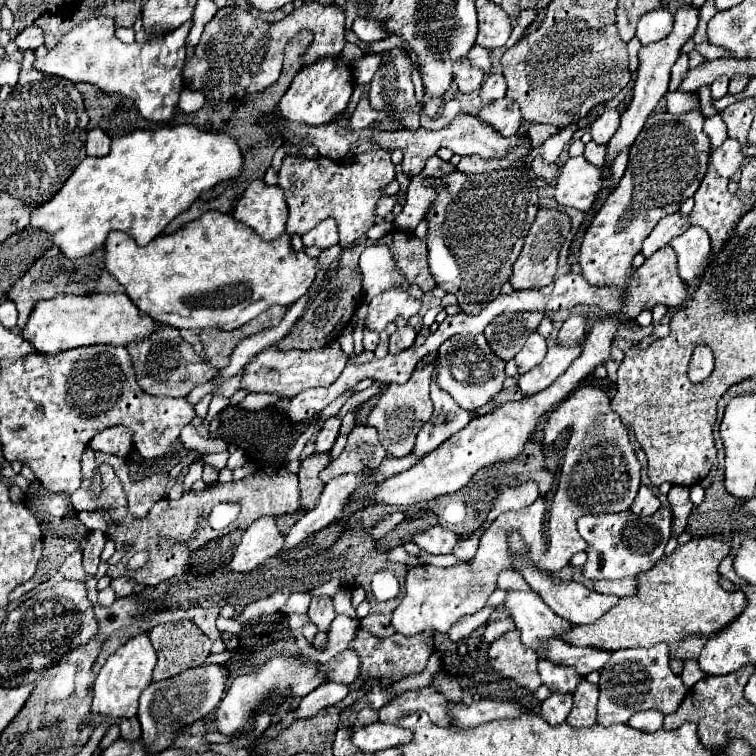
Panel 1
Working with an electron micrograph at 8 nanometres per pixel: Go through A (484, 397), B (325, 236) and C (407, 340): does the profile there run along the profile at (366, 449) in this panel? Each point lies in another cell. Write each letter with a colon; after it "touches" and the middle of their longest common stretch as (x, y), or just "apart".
A: apart
B: apart
C: apart

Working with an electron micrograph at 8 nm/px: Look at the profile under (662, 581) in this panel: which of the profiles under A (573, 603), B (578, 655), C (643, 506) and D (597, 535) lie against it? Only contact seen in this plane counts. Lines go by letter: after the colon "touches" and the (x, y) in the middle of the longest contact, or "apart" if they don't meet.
A: touches (600, 617)
B: touches (585, 646)
C: apart
D: touches (649, 568)

